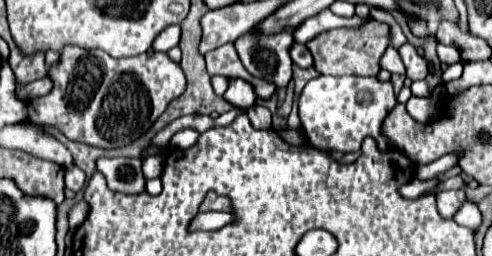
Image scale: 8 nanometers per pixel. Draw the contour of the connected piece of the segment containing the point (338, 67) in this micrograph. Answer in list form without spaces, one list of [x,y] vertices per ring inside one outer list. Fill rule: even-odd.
[[[373,18],[363,22],[357,28],[335,28],[321,32],[313,40],[307,42],[307,48],[313,54],[313,68],[319,74],[345,76],[345,74],[361,74],[361,76],[377,76],[381,72],[381,56],[391,44],[391,28],[389,24],[381,24]]]

